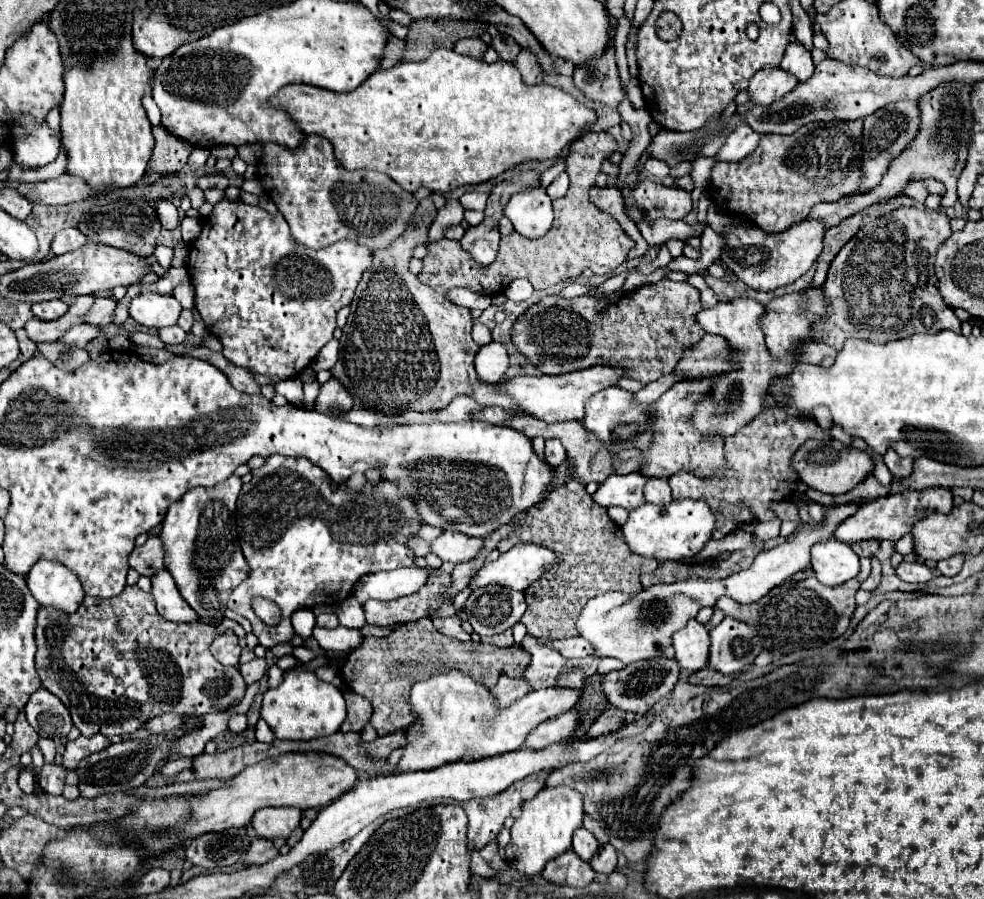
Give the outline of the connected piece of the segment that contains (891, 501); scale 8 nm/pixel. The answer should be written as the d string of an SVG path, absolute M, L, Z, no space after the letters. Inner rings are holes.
M935 487L935 489L923 489L923 491L909 491L905 489L903 493L879 497L865 501L863 507L857 509L855 515L851 515L839 529L835 531L835 539L845 541L845 543L855 543L855 541L865 541L865 539L887 539L887 541L897 541L903 535L911 533L911 527L921 521L923 517L929 517L931 513L951 513L953 509L953 495L949 489Z

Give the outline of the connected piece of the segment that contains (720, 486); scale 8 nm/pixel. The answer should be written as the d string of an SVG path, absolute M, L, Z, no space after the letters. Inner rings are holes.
M779 407L763 409L749 425L739 429L739 433L725 439L725 467L731 475L727 477L711 477L711 479L697 479L693 473L675 473L669 479L673 489L673 499L701 499L705 501L717 515L717 527L723 525L723 515L719 507L723 503L729 505L745 505L753 511L759 521L775 519L777 515L769 509L771 501L785 501L791 497L793 489L791 483L797 481L791 469L791 457L799 445L807 439L831 439L829 431L823 431L813 417L791 415Z

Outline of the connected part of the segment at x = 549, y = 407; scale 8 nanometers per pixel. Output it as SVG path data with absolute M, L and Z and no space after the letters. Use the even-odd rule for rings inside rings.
M595 365L589 369L565 373L565 375L539 375L539 377L515 377L507 379L505 383L499 383L503 391L507 391L517 405L545 421L545 423L559 423L559 421L581 421L585 417L585 403L587 399L607 387L613 387L619 383L619 379L625 375L623 367L611 367L611 365Z

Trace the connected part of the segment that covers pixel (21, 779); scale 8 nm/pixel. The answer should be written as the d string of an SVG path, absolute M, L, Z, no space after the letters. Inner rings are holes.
M22 768L18 777L18 785L21 791L25 791L27 794L32 794L36 788L35 776L31 772Z

